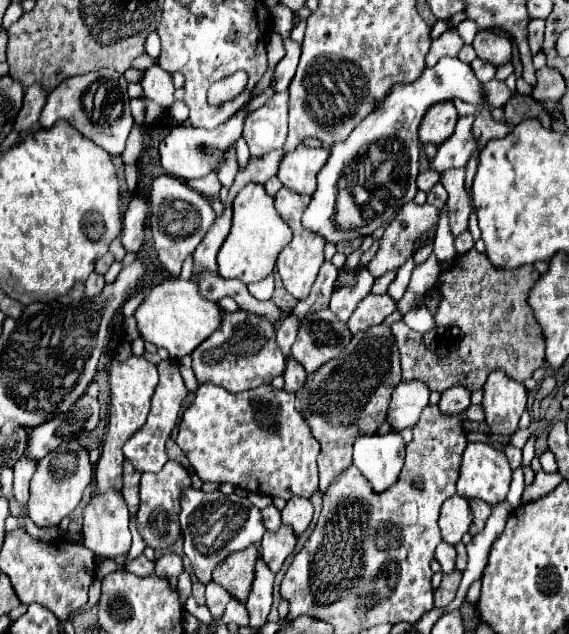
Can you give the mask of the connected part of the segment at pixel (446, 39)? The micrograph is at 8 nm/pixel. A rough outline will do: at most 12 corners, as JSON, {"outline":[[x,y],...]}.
{"outline":[[456,29],[444,31],[432,41],[428,67],[444,55],[456,57],[464,41]]}

